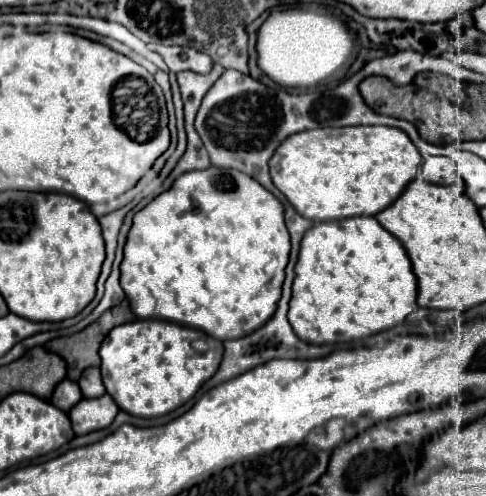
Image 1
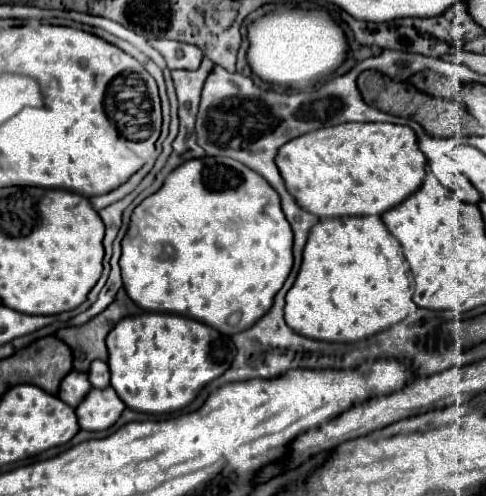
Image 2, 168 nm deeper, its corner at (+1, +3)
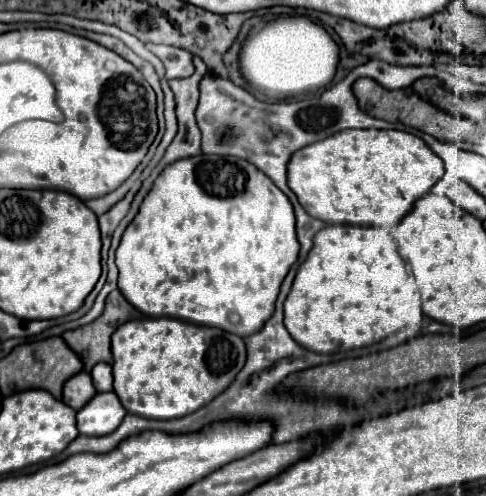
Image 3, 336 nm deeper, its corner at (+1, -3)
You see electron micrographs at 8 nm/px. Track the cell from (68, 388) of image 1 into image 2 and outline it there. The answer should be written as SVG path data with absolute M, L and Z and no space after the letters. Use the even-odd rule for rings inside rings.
M72 370L60 384L60 392L58 392L58 398L62 402L68 402L68 406L76 408L84 396L90 392L90 382L88 382L88 376L84 372L76 372Z

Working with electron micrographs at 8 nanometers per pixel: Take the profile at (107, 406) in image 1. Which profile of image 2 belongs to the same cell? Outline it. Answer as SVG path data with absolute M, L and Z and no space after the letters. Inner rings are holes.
M108 386L104 390L94 388L76 408L78 424L82 430L92 430L92 432L106 430L118 420L120 412L124 408L126 408L124 402L118 398L118 394L112 390L112 386Z

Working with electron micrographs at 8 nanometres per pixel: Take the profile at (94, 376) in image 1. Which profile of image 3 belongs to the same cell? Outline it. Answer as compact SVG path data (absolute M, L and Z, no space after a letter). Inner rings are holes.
M96 364L92 368L92 380L94 380L94 388L98 392L110 392L112 390L112 366L110 364Z

